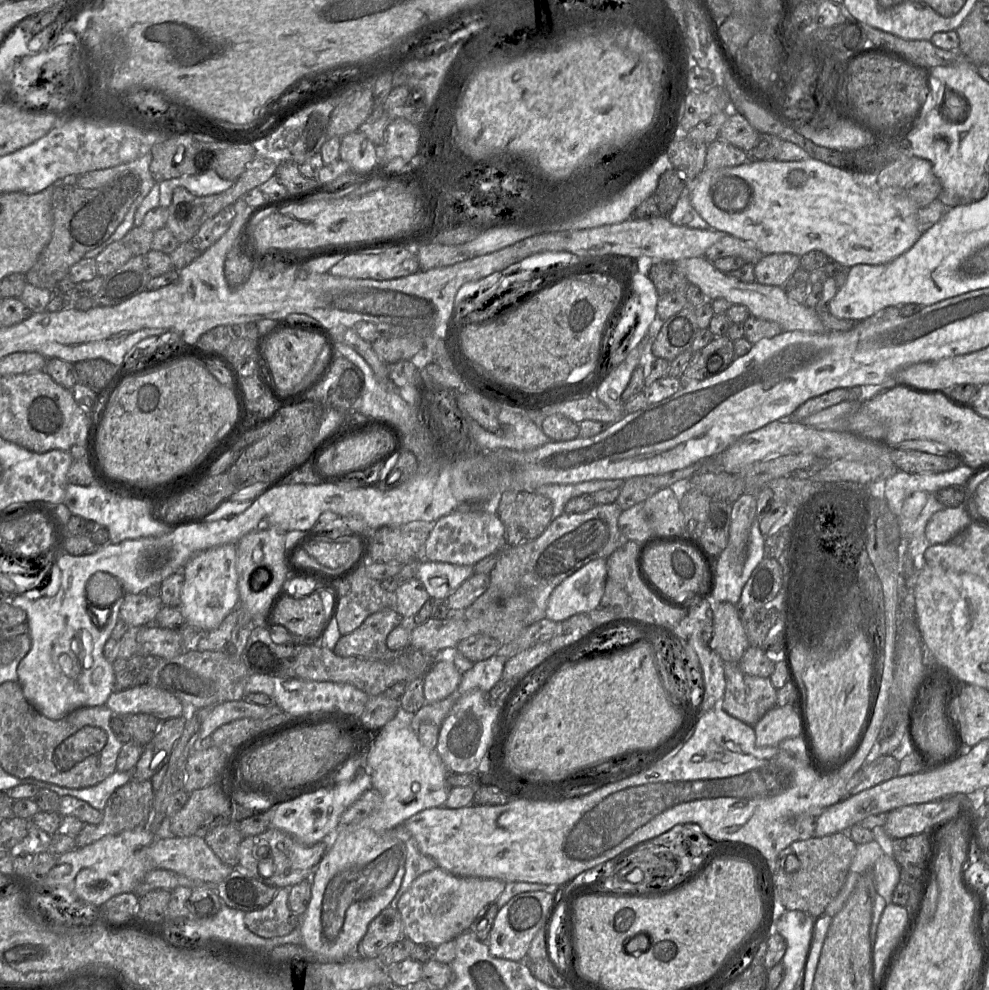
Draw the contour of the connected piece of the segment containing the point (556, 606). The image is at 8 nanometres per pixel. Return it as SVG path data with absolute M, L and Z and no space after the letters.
M607 559L592 560L562 581L551 593L546 618L554 622L596 610L602 599L607 577Z

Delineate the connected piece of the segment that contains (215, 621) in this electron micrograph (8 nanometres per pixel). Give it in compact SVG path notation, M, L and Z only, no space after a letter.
M224 544L195 554L183 568L184 584L178 607L185 622L203 630L214 630L239 605L236 572L237 545Z

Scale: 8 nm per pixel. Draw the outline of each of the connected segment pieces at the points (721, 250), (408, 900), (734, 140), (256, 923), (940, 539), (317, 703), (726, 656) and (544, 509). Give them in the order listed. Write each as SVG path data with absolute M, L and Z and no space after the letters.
M724 235L710 246L704 254L704 257L712 263L720 258L730 256L740 257L746 263L755 265L764 254L752 242L730 235Z
M440 867L422 874L396 903L405 937L416 945L431 944L436 947L454 940L470 928L482 909L495 903L505 886L506 882L499 879L459 877Z
M730 110L720 129L719 138L749 153L757 145L758 133L740 113Z
M278 889L274 899L269 905L262 909L250 911L245 913L245 925L247 928L257 936L263 938L274 938L285 936L292 932L301 922L301 916L292 912L288 906L289 889Z
M961 506L944 508L934 513L929 519L925 528L925 536L931 545L944 544L968 525L970 522Z
M252 674L245 685L245 695L264 693L272 698L273 704L289 716L307 712L338 710L360 716L370 696L350 684L330 681L312 681L301 678L281 678L263 674Z
M730 602L714 603L712 620L713 637L709 647L725 663L739 663L750 643L736 605Z
M505 492L496 513L505 526L506 546L538 538L552 521L553 505L537 492Z

